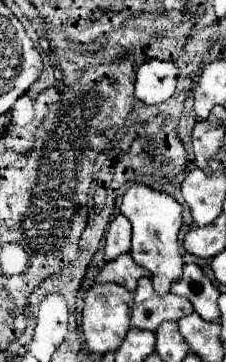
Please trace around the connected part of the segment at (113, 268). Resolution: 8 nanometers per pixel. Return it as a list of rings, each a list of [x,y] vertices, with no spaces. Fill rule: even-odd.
[[[124,254],[124,256],[118,256],[112,262],[106,262],[106,266],[96,276],[96,284],[112,282],[112,284],[120,284],[120,286],[128,288],[130,292],[134,292],[136,290],[136,282],[142,276],[150,276],[150,272],[144,270],[144,268],[140,268],[132,260],[130,254]]]

